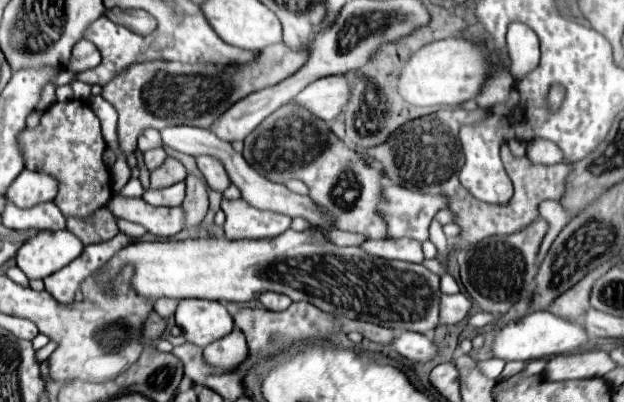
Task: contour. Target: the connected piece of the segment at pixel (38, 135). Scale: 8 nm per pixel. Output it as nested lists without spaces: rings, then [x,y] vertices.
[[[55,102],[41,116],[41,124],[35,130],[23,130],[19,144],[23,146],[25,168],[43,170],[59,178],[59,194],[55,198],[55,204],[65,218],[89,220],[101,206],[111,200],[111,174],[103,164],[103,152],[107,144],[101,136],[99,118],[93,114],[87,102]]]

